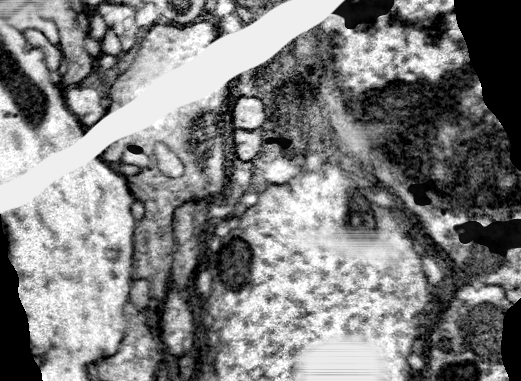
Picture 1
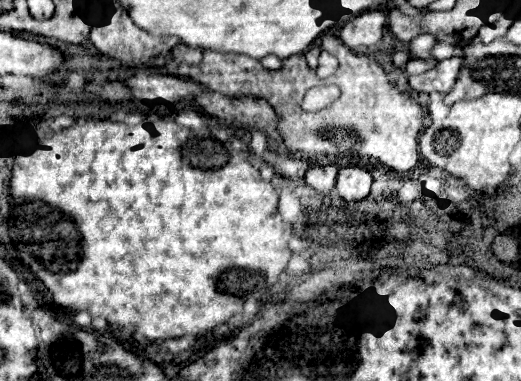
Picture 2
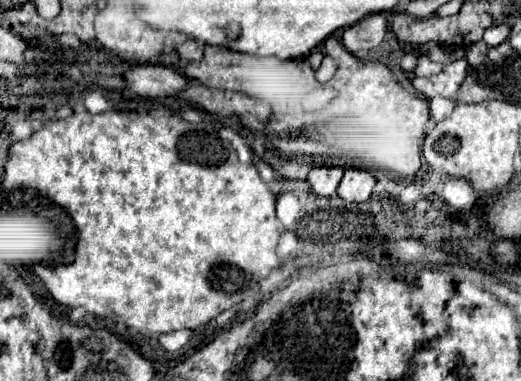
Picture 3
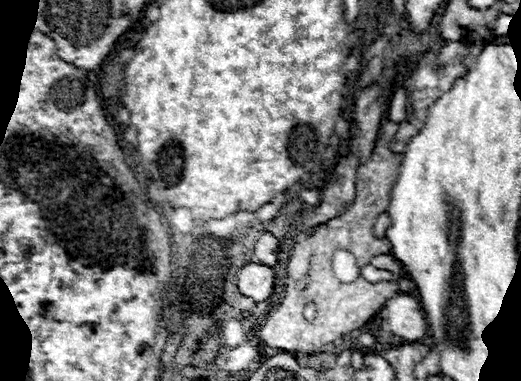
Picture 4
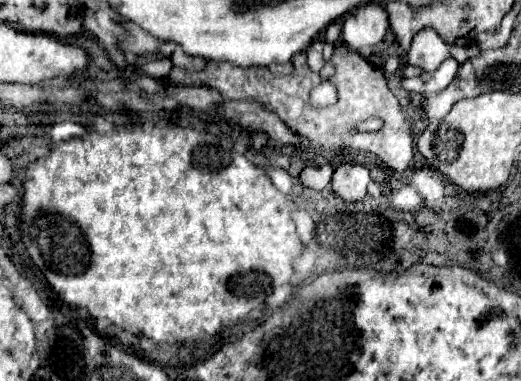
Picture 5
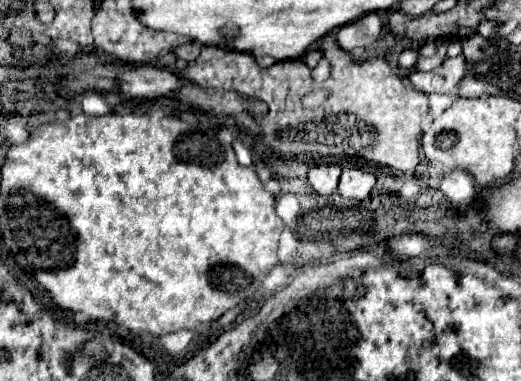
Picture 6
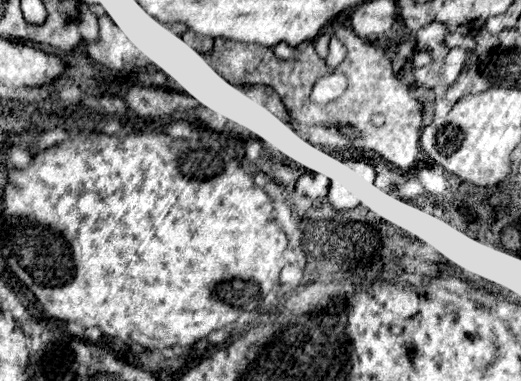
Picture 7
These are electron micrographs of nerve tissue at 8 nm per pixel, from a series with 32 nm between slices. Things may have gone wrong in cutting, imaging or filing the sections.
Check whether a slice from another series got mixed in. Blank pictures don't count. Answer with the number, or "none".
none

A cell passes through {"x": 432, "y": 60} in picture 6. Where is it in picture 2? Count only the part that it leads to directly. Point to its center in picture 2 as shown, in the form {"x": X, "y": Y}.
{"x": 415, "y": 67}

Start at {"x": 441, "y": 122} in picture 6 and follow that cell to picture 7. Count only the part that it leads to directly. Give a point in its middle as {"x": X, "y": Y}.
{"x": 474, "y": 142}

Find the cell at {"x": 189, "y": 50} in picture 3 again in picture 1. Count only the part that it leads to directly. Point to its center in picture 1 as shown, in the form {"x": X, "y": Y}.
{"x": 140, "y": 293}

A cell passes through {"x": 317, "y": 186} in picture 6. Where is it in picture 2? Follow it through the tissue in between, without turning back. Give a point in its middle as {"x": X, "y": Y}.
{"x": 323, "y": 179}

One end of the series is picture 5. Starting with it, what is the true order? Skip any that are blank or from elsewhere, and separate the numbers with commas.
5, 4, 7, 2, 1, 3, 6

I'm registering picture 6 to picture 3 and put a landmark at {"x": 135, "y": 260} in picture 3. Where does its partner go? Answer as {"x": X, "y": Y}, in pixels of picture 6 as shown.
{"x": 137, "y": 263}

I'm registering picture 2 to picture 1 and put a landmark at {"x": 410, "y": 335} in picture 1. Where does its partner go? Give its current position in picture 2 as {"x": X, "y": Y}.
{"x": 109, "y": 316}

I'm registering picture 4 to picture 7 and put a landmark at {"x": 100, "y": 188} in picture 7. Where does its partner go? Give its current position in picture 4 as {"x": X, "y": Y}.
{"x": 298, "y": 44}

